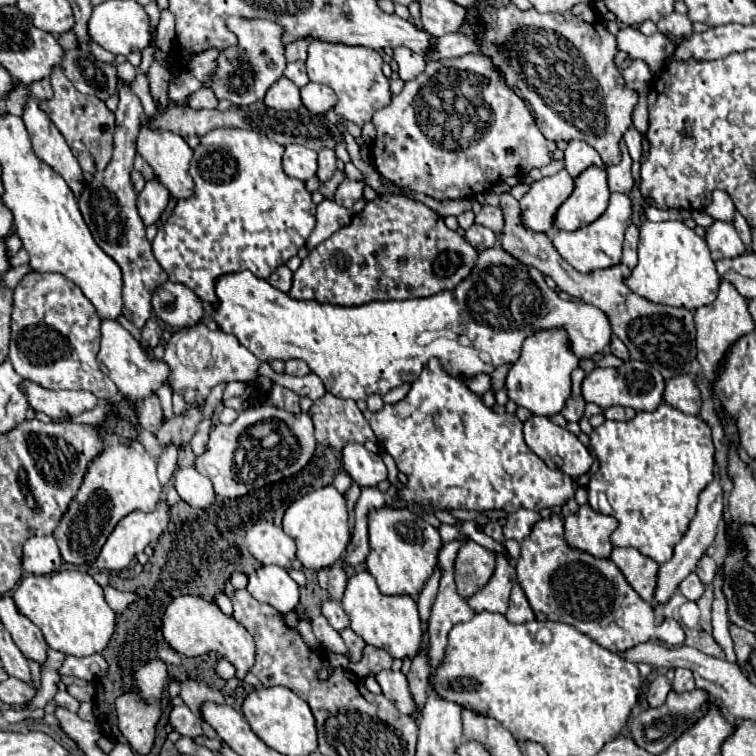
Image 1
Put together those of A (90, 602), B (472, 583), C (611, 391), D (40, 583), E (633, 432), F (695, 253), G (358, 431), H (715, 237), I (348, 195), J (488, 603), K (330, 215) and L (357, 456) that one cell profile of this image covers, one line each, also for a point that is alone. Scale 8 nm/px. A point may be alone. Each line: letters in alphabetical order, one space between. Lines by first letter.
A D
B
C
E
F
G
H
I
J
K
L

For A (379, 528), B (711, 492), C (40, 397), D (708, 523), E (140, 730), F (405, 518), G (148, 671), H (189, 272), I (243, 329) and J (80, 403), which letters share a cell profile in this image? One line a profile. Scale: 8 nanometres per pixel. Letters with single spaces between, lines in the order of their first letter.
A F
B D
C J
E G
H
I

